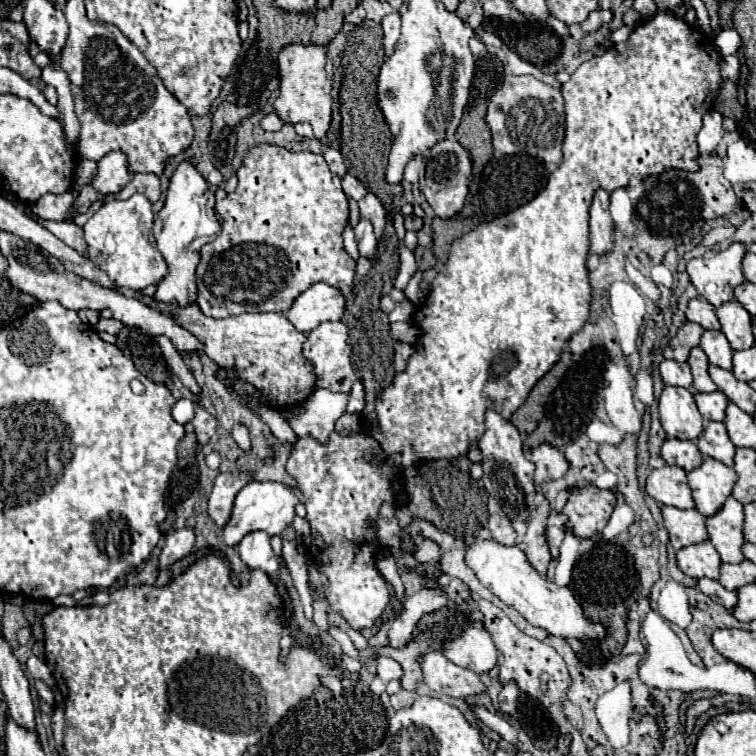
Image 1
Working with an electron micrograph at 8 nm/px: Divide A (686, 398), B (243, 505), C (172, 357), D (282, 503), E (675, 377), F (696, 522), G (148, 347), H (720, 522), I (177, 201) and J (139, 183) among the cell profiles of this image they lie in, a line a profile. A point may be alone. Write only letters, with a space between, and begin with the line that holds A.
A
B D
C
E
F
G
H
I
J

